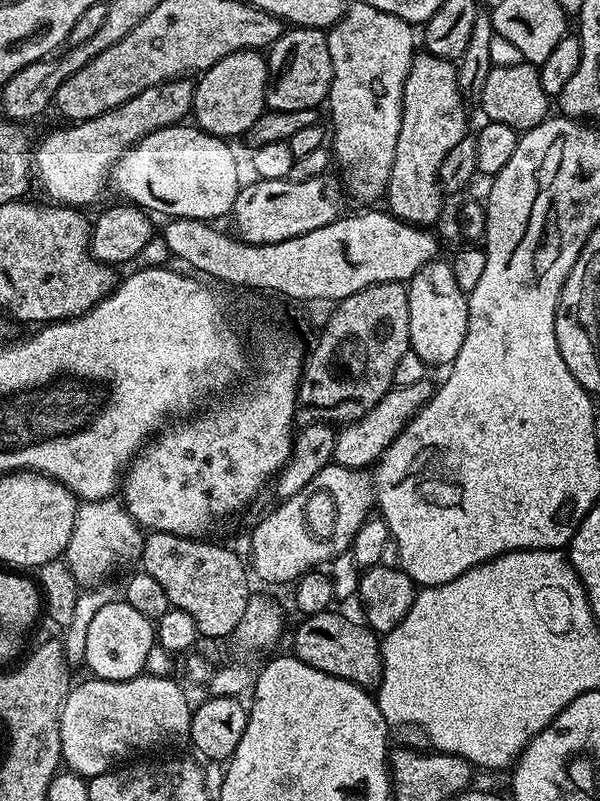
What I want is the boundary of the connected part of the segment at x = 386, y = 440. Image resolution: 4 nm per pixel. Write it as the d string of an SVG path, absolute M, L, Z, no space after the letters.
M428 378L422 382L414 382L414 386L402 386L401 388L393 386L382 398L382 402L378 402L378 406L374 406L374 410L362 414L362 418L358 418L352 424L343 425L337 431L332 455L333 461L342 465L343 468L357 470L364 470L375 465L381 454L394 442L394 438L398 438L400 431L428 403L433 391L434 384L431 384L431 379Z

